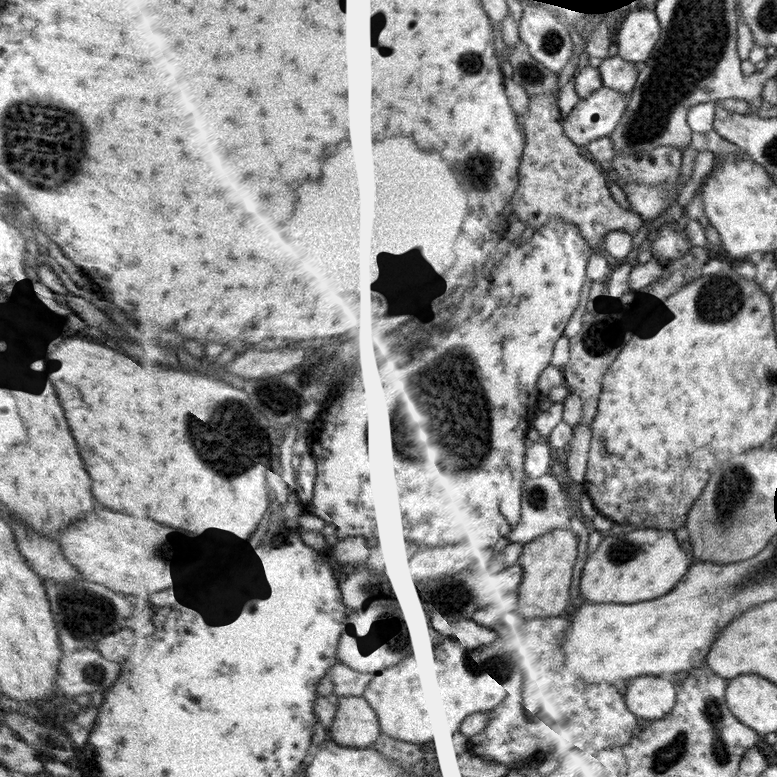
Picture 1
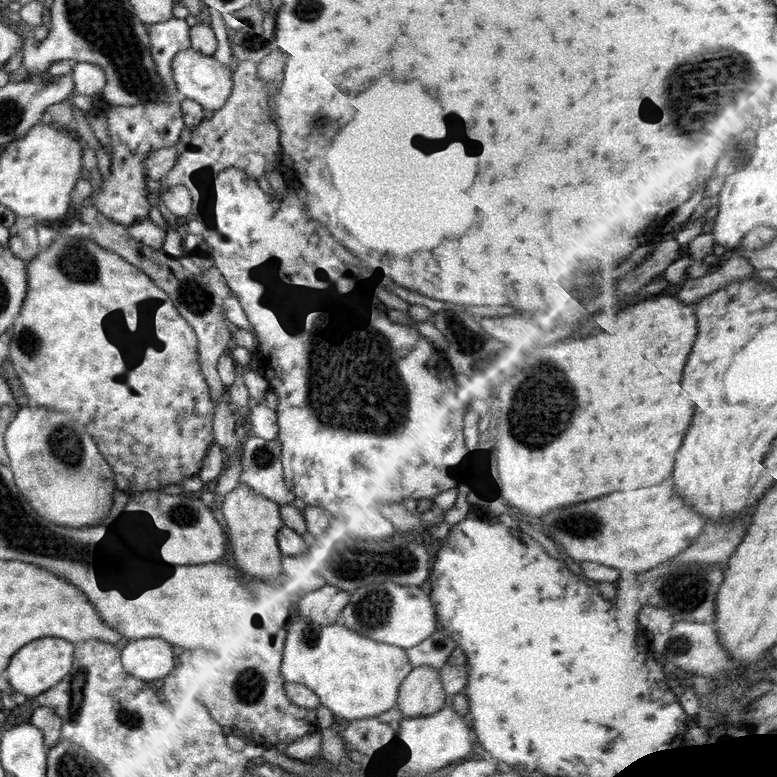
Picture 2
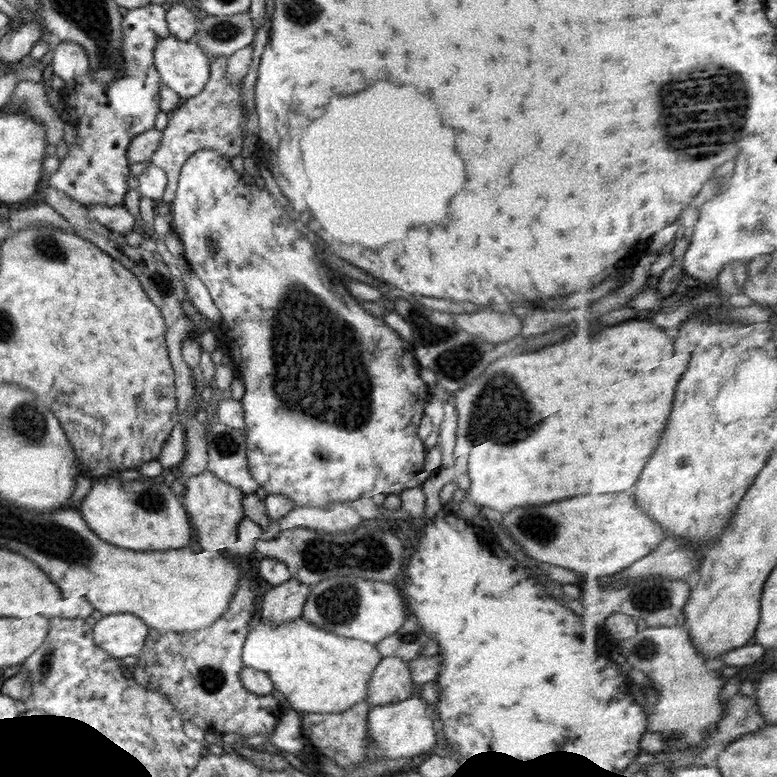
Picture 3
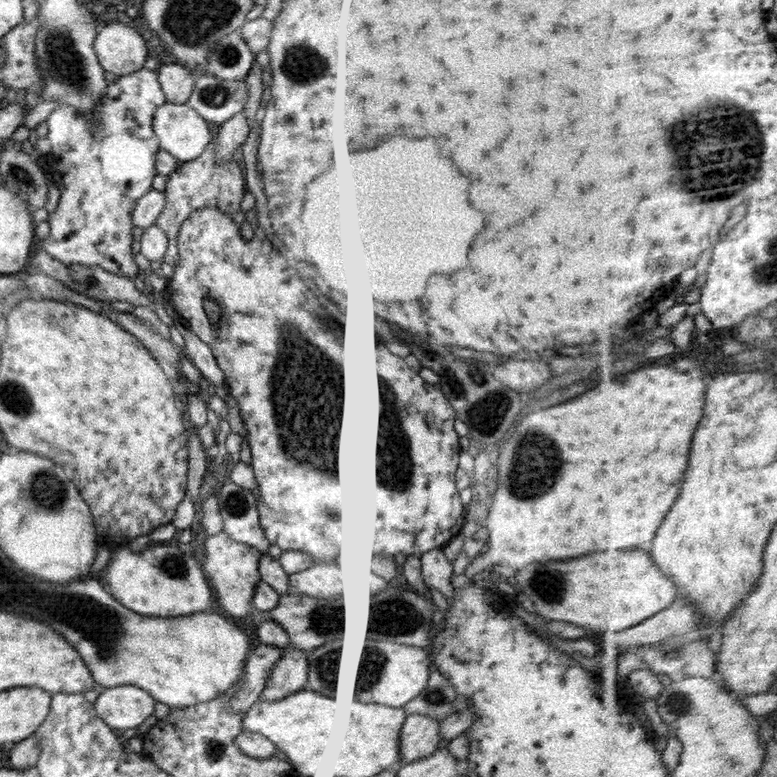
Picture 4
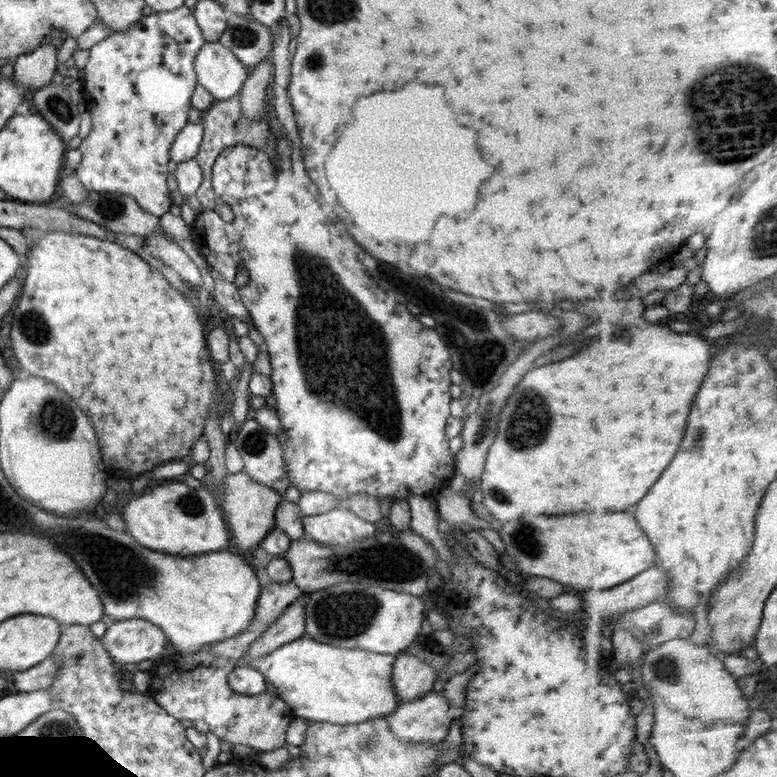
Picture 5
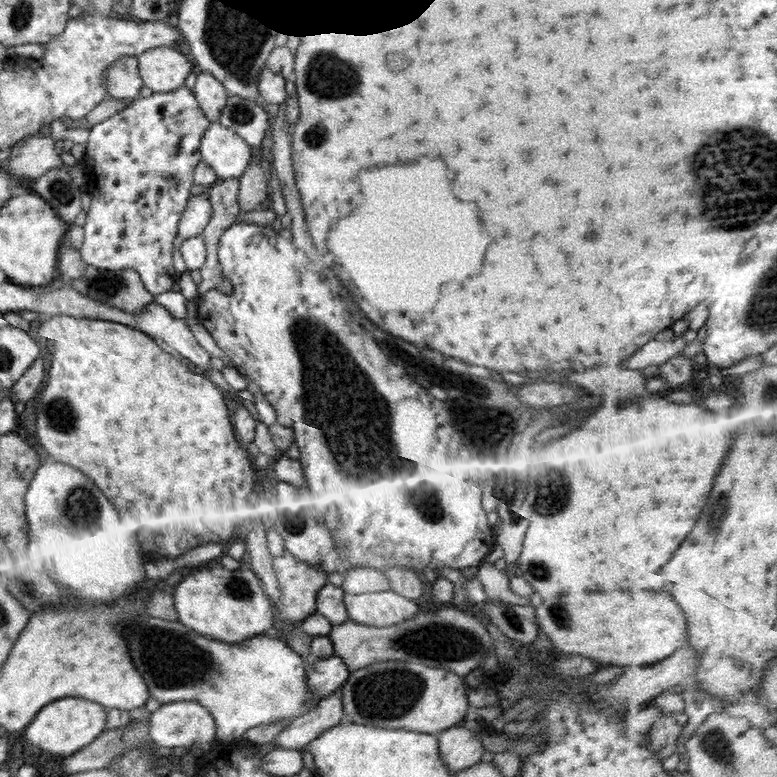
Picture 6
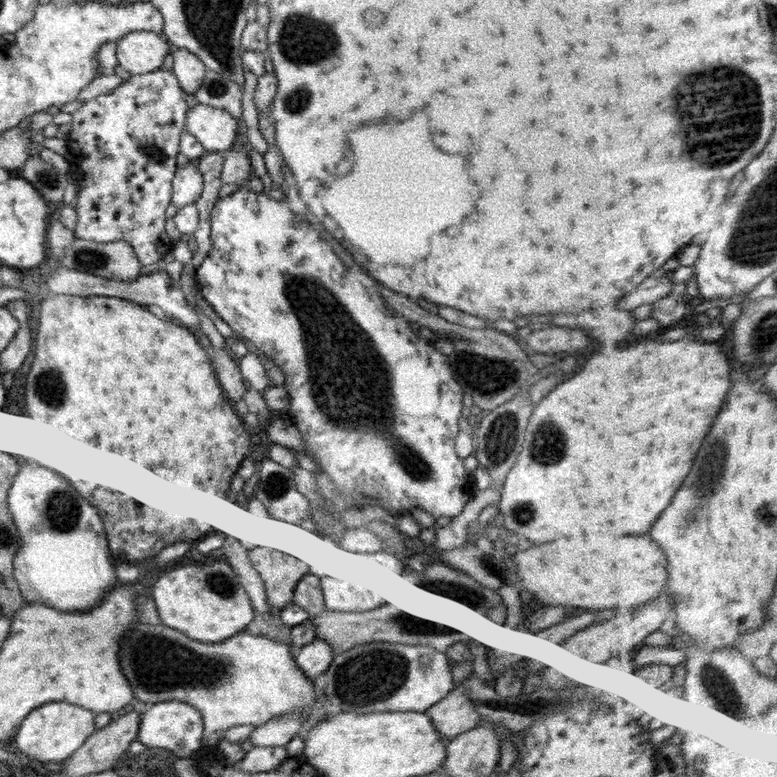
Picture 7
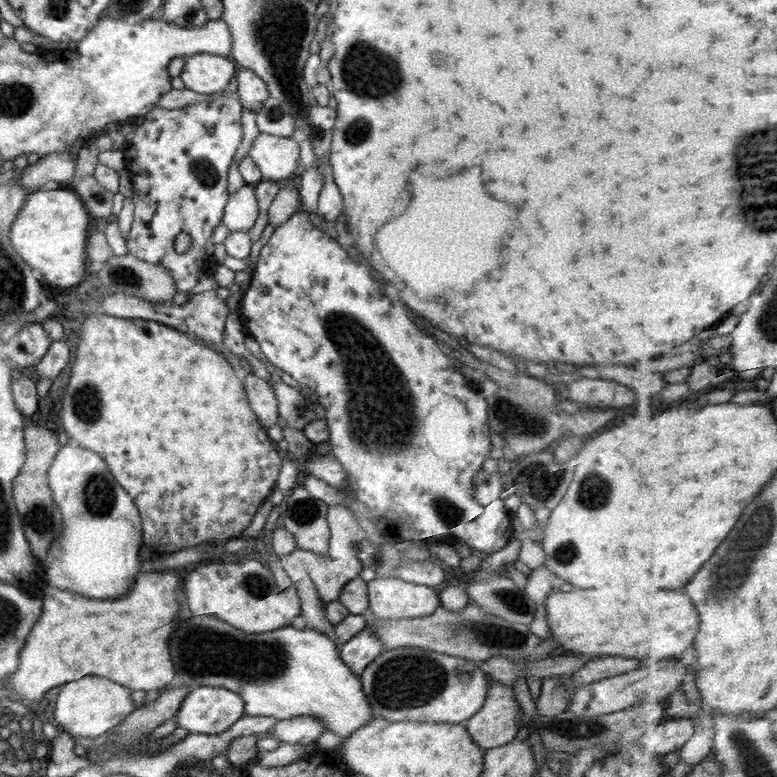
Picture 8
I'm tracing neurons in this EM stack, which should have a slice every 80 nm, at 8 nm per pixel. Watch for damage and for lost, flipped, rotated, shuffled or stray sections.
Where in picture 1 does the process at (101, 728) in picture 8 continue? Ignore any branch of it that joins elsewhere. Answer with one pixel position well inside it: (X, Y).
(758, 704)

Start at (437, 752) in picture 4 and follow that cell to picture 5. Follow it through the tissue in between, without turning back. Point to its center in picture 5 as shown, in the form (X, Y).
(427, 720)

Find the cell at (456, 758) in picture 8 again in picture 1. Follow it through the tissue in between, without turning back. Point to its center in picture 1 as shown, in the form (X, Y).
(413, 701)

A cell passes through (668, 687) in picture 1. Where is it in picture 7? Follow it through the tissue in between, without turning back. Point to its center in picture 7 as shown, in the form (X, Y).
(179, 727)

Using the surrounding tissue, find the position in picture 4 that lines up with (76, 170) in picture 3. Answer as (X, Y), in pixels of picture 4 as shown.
(70, 237)

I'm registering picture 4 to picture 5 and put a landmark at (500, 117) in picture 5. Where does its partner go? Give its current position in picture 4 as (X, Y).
(489, 166)

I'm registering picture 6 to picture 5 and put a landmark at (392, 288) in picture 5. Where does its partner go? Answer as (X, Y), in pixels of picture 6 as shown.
(395, 362)

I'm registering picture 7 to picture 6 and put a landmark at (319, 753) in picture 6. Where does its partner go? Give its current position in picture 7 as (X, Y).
(303, 743)

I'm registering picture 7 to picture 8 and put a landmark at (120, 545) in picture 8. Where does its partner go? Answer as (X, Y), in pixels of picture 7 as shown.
(90, 558)

